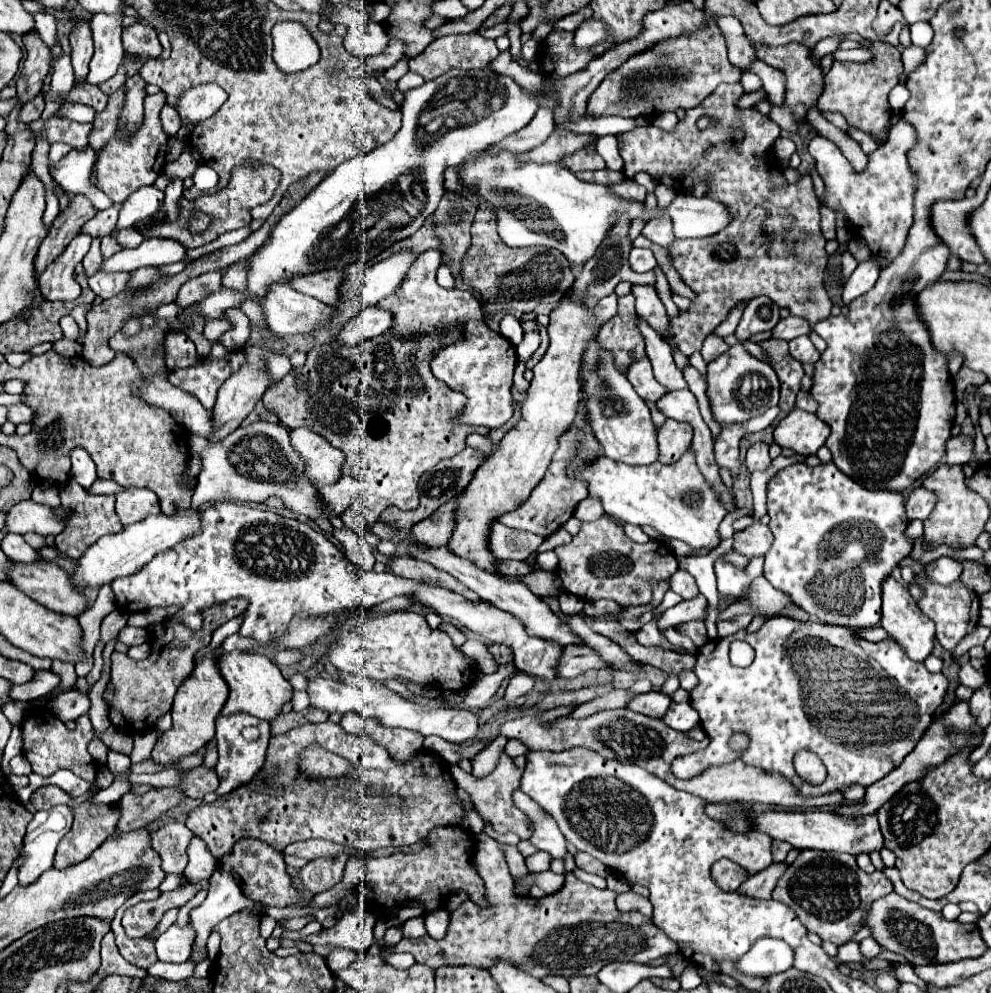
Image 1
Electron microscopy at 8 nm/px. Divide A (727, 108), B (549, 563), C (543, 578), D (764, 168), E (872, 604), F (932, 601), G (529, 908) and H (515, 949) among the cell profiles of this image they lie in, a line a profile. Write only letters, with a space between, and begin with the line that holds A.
A D
B
C
E
F
G H

